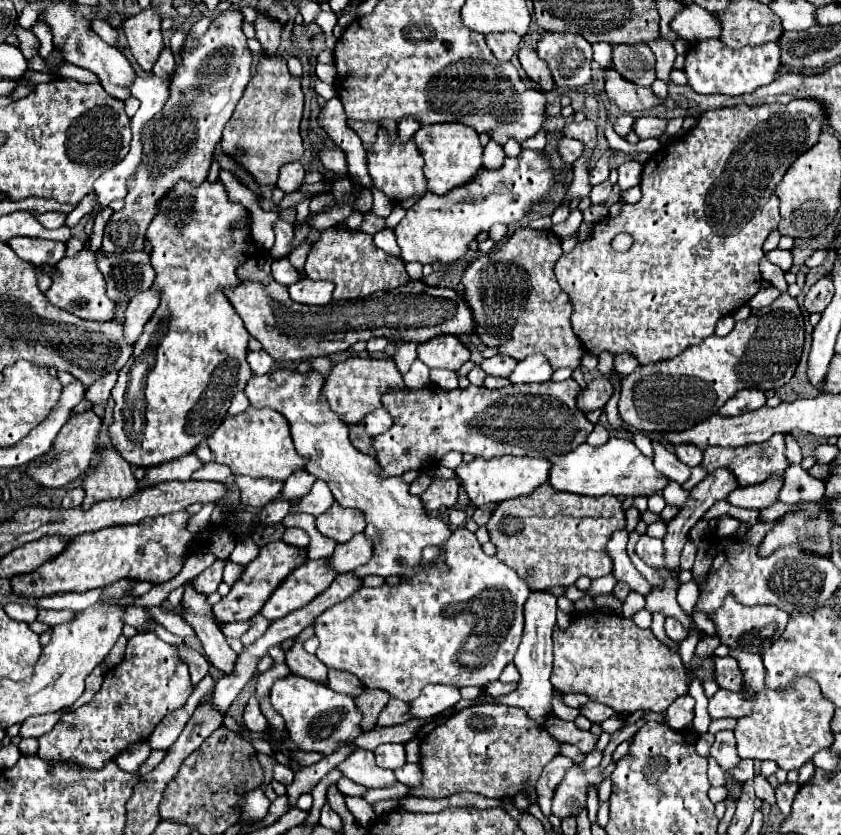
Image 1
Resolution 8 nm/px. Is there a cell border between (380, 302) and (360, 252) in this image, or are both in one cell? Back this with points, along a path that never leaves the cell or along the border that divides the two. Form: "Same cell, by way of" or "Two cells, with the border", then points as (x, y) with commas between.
Two cells, with the border (333, 299), (354, 301), (355, 299), (371, 296), (372, 294), (375, 294), (379, 291), (389, 292), (398, 289)

